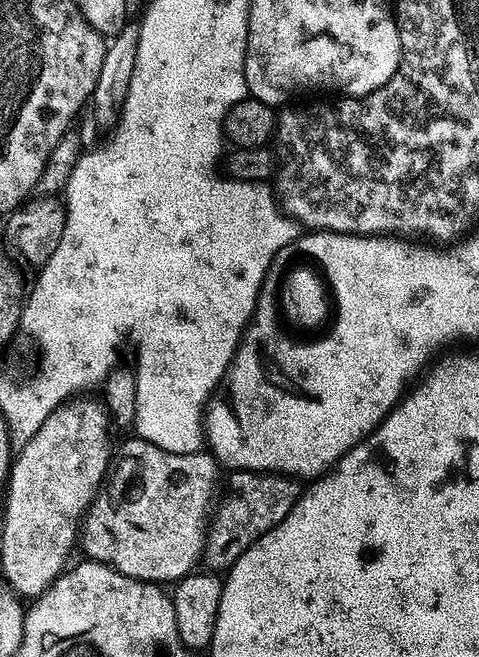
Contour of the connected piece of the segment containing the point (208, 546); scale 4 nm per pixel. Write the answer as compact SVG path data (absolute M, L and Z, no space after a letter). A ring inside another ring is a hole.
M233 471L227 477L228 493L223 493L218 507L210 520L208 541L204 544L202 560L209 569L227 570L262 534L274 530L286 514L298 502L302 491L299 479L279 472L241 472ZM208 563L208 564L207 564ZM221 568L221 569L220 569Z

